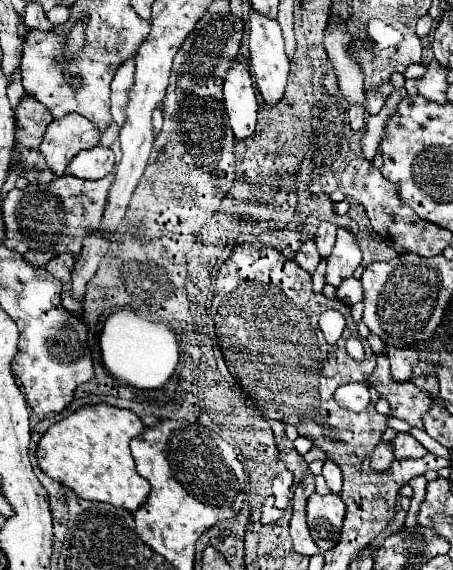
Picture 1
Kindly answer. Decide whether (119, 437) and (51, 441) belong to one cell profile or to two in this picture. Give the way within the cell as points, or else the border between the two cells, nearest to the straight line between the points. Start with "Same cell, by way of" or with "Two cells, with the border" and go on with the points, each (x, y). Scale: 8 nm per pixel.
Same cell, by way of (112, 427)

